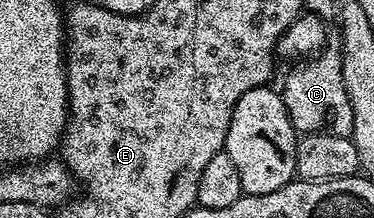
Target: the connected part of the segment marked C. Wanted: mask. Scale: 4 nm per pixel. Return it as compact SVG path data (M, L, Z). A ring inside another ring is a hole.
M338 40L326 42L321 52L314 59L304 60L295 65L296 69L287 77L281 88L281 96L287 108L287 118L296 134L322 133L330 121L335 121L333 131L338 137L351 137L353 131L353 107L345 91L343 78L343 55Z

